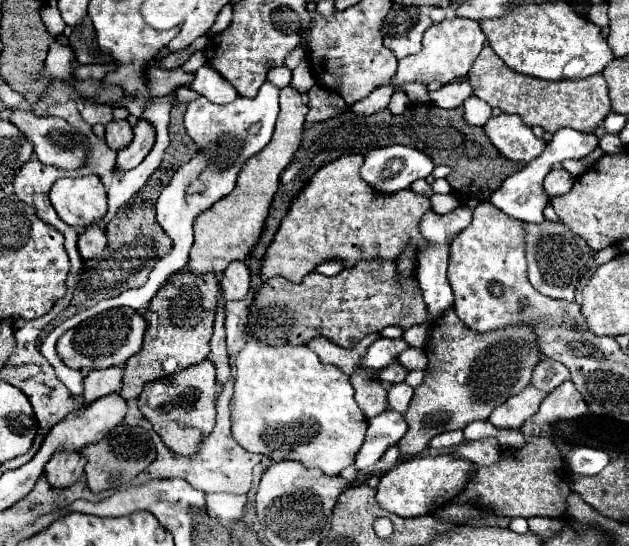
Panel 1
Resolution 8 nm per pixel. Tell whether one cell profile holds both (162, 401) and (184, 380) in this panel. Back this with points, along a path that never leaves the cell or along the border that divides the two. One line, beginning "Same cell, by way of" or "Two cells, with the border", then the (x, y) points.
Same cell, by way of (167, 398)

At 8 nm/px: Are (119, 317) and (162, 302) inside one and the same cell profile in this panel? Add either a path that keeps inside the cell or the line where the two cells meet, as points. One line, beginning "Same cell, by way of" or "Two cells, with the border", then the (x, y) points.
Two cells, with the border (122, 366), (142, 349), (143, 337), (147, 328), (143, 315)

